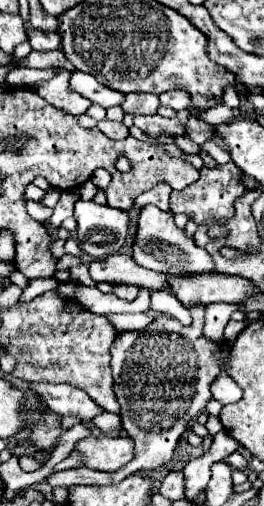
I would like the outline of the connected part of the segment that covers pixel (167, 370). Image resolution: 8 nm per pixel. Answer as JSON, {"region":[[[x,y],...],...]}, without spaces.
{"region":[[[191,305],[189,307],[193,325],[185,327],[175,317],[157,317],[151,325],[147,325],[141,331],[123,331],[113,343],[113,389],[117,395],[117,403],[121,405],[121,425],[129,433],[129,437],[135,441],[135,457],[131,463],[127,463],[123,469],[113,473],[95,471],[89,467],[77,467],[67,471],[53,473],[47,483],[51,489],[55,487],[73,487],[73,485],[113,485],[123,481],[125,477],[133,475],[141,469],[157,469],[173,459],[173,451],[177,447],[179,437],[187,429],[187,425],[199,417],[203,407],[211,401],[211,383],[221,373],[221,359],[217,357],[221,353],[223,341],[213,341],[203,335],[203,323],[205,323],[205,305]]]}

